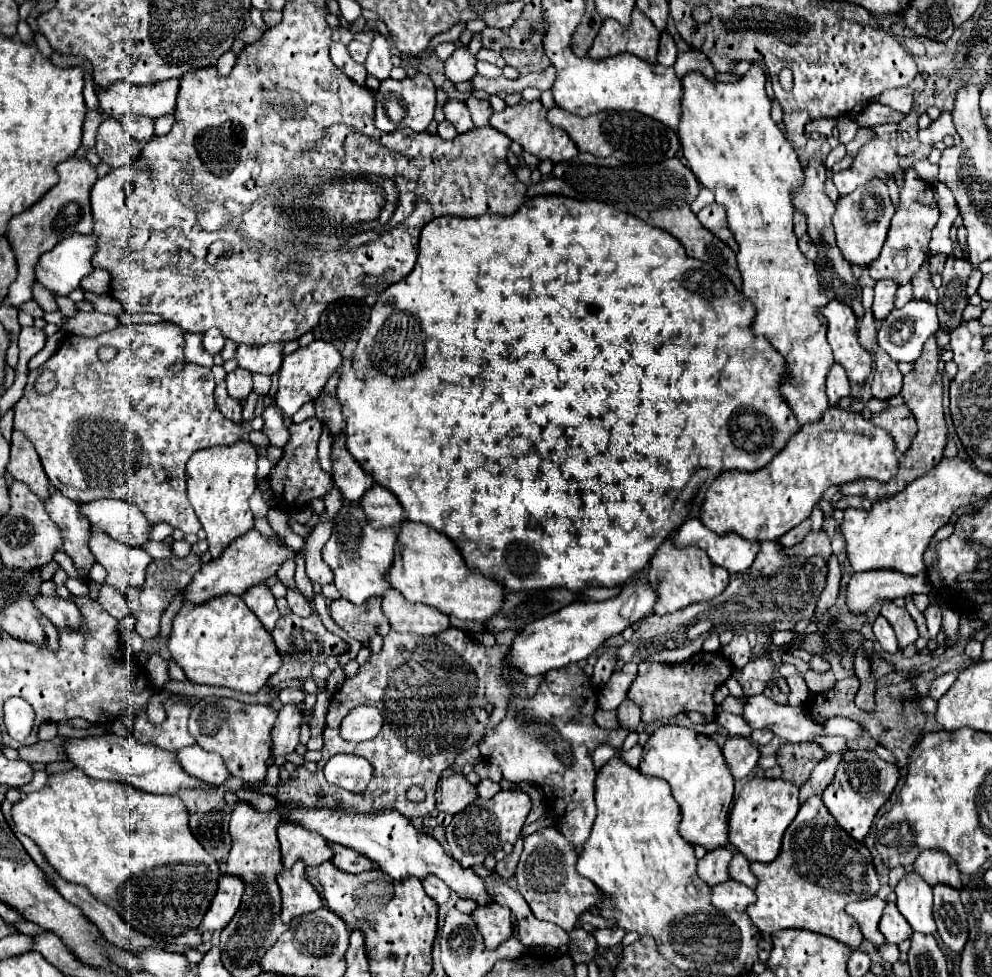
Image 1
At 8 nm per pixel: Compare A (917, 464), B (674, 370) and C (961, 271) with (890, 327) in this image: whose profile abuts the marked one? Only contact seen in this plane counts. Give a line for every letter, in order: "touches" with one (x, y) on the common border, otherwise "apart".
A: touches (923, 347)
B: apart
C: touches (937, 317)

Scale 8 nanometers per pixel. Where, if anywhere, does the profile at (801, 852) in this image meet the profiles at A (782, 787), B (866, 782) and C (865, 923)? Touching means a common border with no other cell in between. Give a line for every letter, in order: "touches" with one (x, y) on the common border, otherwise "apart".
A: touches (781, 841)
B: touches (837, 821)
C: touches (853, 917)

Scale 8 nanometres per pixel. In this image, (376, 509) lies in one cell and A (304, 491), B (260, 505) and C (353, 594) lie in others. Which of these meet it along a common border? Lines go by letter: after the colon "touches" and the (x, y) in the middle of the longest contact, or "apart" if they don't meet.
A: apart
B: apart
C: touches (372, 524)

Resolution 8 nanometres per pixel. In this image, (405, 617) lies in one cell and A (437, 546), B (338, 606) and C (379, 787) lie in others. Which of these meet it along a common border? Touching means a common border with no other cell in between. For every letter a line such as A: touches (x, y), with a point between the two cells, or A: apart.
A: touches (419, 602)
B: touches (385, 613)
C: touches (420, 634)

